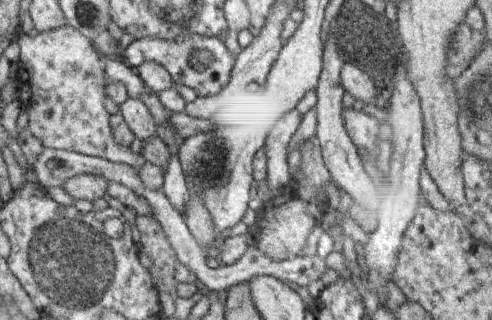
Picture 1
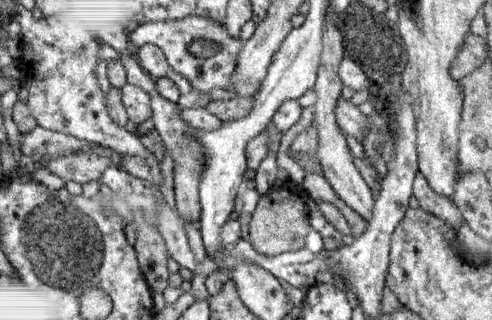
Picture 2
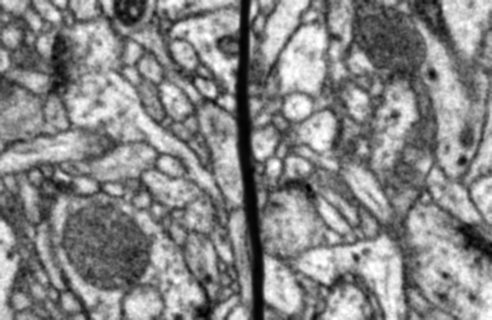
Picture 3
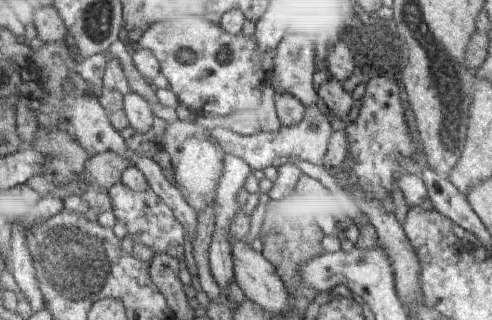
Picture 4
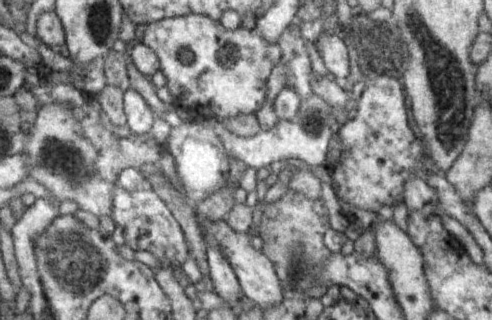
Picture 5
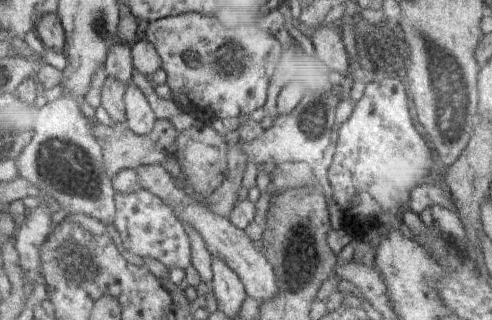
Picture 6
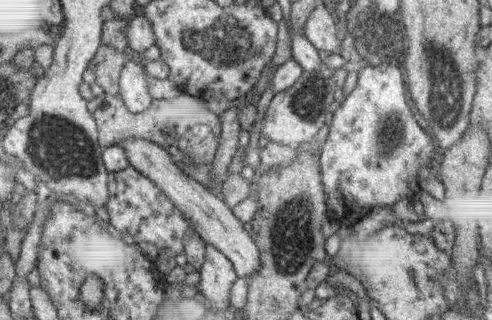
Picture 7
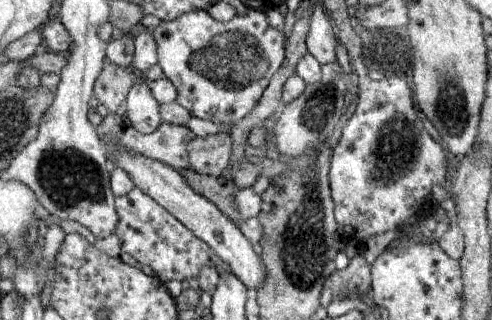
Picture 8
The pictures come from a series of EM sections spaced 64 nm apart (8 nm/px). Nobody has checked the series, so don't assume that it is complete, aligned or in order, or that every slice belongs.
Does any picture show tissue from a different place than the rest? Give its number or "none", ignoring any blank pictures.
none

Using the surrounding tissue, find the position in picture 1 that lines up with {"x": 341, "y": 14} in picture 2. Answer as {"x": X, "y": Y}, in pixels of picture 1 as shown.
{"x": 338, "y": 16}

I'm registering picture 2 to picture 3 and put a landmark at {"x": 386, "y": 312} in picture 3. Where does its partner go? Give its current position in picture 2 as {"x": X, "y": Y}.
{"x": 365, "y": 317}

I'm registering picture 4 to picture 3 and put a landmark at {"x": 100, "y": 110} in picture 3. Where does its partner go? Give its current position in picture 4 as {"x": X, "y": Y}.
{"x": 69, "y": 126}

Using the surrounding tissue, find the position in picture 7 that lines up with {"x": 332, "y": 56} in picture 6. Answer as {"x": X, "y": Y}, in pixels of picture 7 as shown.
{"x": 328, "y": 41}

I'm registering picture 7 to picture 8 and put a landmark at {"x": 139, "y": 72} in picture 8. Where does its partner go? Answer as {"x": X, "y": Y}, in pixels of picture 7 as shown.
{"x": 135, "y": 50}

